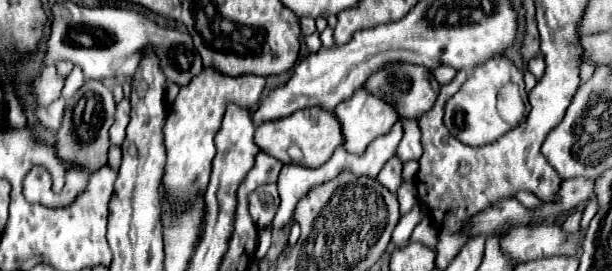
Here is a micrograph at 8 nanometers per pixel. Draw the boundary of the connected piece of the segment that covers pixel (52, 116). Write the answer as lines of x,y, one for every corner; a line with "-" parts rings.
63,98
55,100
53,104
49,104
49,108
37,108
35,110
37,122
43,124
47,130
53,130
53,126
61,126
63,108
65,108
65,100

